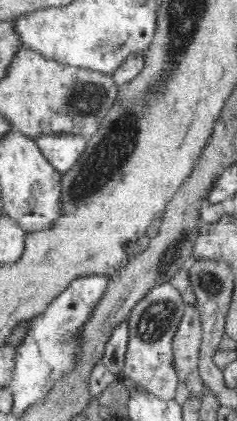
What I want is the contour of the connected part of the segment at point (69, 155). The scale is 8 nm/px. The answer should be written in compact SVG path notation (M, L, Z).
M72 131L67 134L40 134L34 139L41 153L62 173L77 165L88 144L88 137Z

